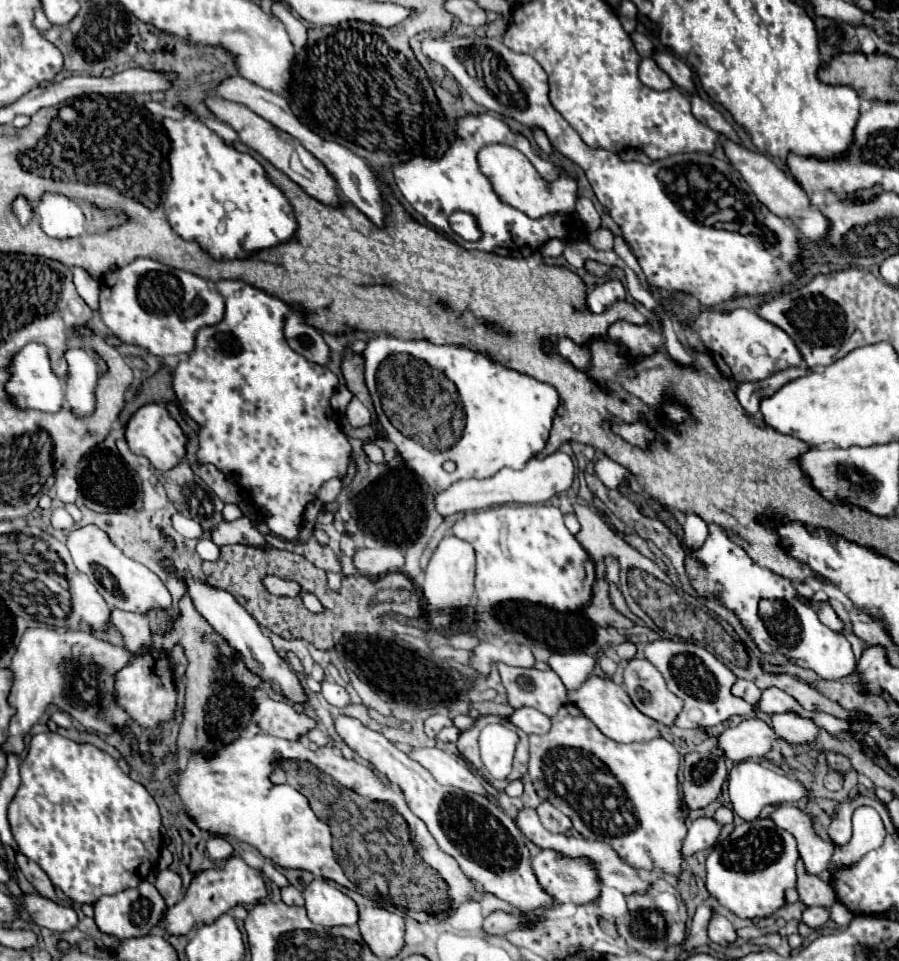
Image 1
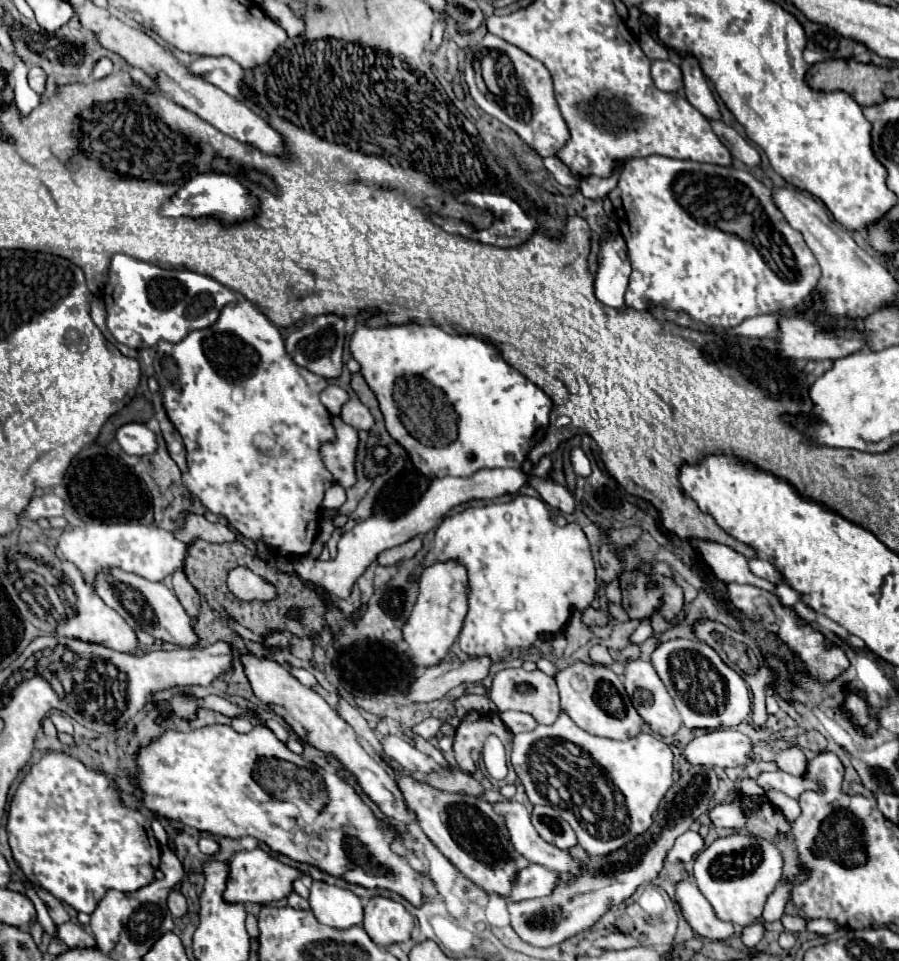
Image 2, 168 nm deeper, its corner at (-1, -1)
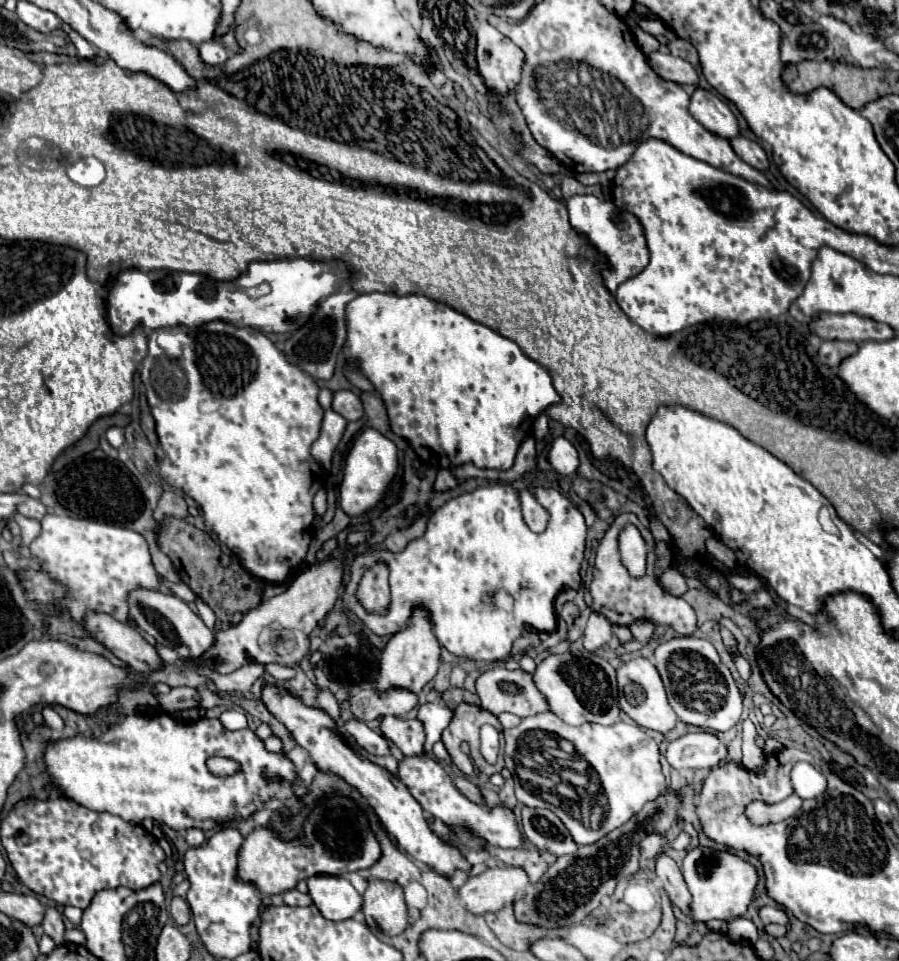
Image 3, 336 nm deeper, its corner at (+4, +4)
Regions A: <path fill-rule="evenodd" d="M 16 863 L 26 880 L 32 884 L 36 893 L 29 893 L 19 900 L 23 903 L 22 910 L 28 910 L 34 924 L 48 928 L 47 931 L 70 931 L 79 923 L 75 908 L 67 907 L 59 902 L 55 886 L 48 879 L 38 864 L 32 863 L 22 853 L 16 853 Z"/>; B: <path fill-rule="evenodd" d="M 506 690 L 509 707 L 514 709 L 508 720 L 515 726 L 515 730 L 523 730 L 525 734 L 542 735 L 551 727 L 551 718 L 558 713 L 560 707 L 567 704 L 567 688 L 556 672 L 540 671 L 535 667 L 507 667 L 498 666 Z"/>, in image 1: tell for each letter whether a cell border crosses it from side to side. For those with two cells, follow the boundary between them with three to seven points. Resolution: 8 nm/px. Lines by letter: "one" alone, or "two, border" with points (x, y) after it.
A: two, border (36, 893), (47, 898), (58, 902)
B: two, border (514, 710), (522, 706), (534, 707), (550, 718)

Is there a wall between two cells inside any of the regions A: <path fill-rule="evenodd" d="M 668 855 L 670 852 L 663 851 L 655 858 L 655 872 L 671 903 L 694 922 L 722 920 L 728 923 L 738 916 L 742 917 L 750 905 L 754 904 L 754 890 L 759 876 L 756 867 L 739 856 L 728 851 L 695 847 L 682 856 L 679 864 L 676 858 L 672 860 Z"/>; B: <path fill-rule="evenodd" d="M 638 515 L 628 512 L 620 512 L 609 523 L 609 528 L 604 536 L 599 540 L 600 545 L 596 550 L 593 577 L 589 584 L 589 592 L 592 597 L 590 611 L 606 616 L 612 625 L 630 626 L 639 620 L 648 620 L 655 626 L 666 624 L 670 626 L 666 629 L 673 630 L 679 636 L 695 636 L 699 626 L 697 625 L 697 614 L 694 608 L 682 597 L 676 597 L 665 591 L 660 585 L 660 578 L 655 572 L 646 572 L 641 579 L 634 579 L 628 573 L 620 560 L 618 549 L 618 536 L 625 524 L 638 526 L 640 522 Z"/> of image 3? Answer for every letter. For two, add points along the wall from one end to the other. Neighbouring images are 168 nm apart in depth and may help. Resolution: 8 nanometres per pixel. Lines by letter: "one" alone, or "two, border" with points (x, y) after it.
A: two, border (680, 864), (683, 882), (691, 896), (688, 906), (689, 914)
B: one

